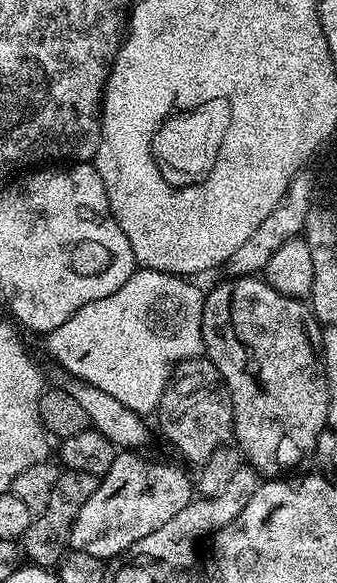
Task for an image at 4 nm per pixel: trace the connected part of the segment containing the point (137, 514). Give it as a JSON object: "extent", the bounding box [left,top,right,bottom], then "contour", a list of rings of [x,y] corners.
{"extent":[69,452,193,560],"contour":[[[143,452],[116,453],[113,464],[102,475],[99,487],[85,500],[81,512],[77,512],[77,520],[71,525],[69,546],[72,550],[89,552],[89,556],[97,556],[110,560],[124,554],[137,540],[149,536],[151,532],[160,528],[161,524],[172,519],[181,508],[185,508],[193,499],[193,478],[186,474],[179,466],[171,462],[154,462],[146,458]]]}

